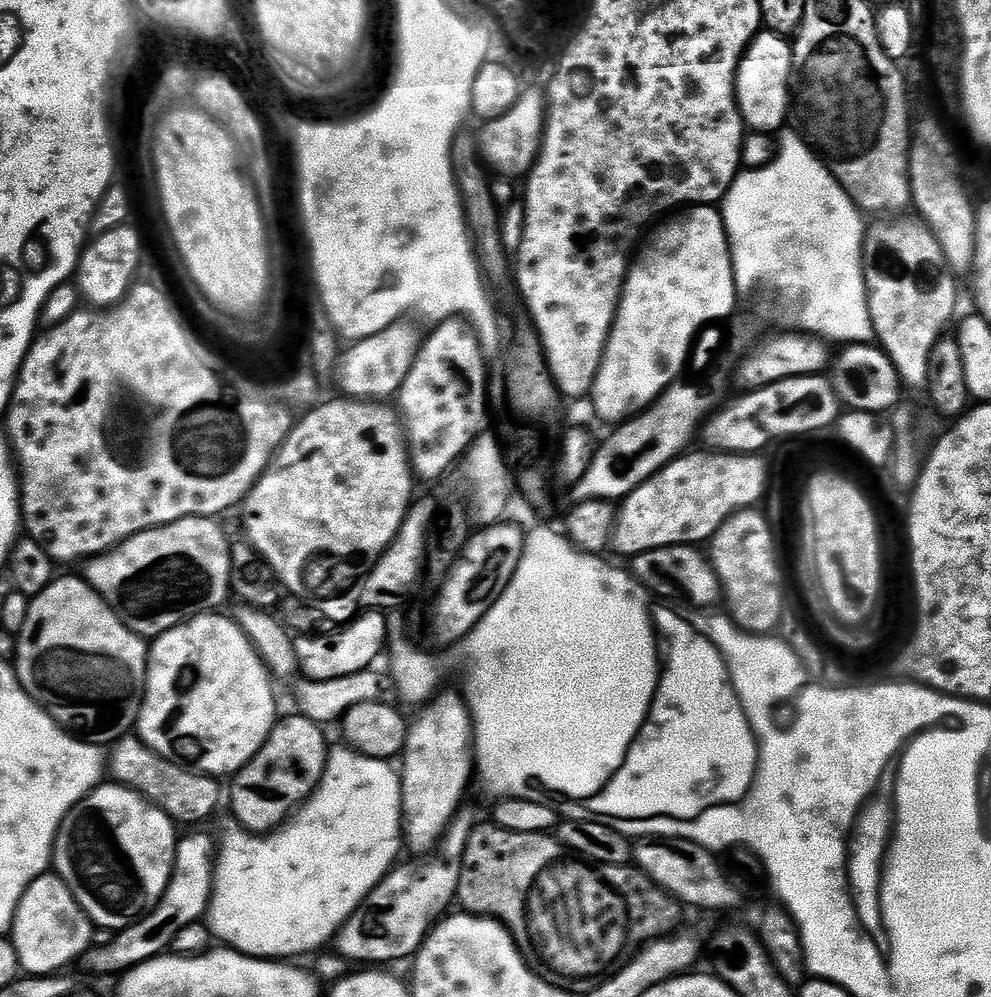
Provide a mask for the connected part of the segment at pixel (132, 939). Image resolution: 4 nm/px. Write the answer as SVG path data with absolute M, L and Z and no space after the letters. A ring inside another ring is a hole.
M188 836L176 845L176 866L172 870L172 880L164 897L156 903L147 916L141 916L135 924L119 929L109 944L97 943L88 949L82 957L82 965L96 976L116 976L153 960L155 956L165 955L172 939L183 928L188 928L196 919L203 917L208 910L208 901L212 898L212 877L214 875L214 844L204 836Z

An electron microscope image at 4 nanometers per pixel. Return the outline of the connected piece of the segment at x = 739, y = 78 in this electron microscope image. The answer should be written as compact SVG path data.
M767 30L761 31L748 45L748 51L744 53L736 74L736 102L740 105L740 114L744 117L745 125L757 132L775 133L775 128L783 126L788 110L790 114L793 45L784 40L787 39L783 35Z

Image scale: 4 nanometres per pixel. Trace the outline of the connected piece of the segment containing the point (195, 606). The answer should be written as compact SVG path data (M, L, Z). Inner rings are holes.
M188 516L173 524L163 524L160 528L148 528L136 536L91 557L82 571L83 579L95 592L100 593L108 605L116 609L124 625L145 638L155 638L177 628L196 613L212 614L227 602L232 586L233 554L230 540L224 537L217 521L203 516ZM188 580L197 584L196 592L188 592Z

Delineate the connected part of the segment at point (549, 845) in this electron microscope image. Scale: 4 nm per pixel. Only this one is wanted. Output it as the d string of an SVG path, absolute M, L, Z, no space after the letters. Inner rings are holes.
M495 822L477 823L466 842L464 857L460 863L460 885L456 891L458 904L469 916L486 916L509 928L510 920L520 916L520 888L524 890L534 872L542 868L546 860L556 854L560 845L555 835L535 832L518 834L514 830L500 828Z

